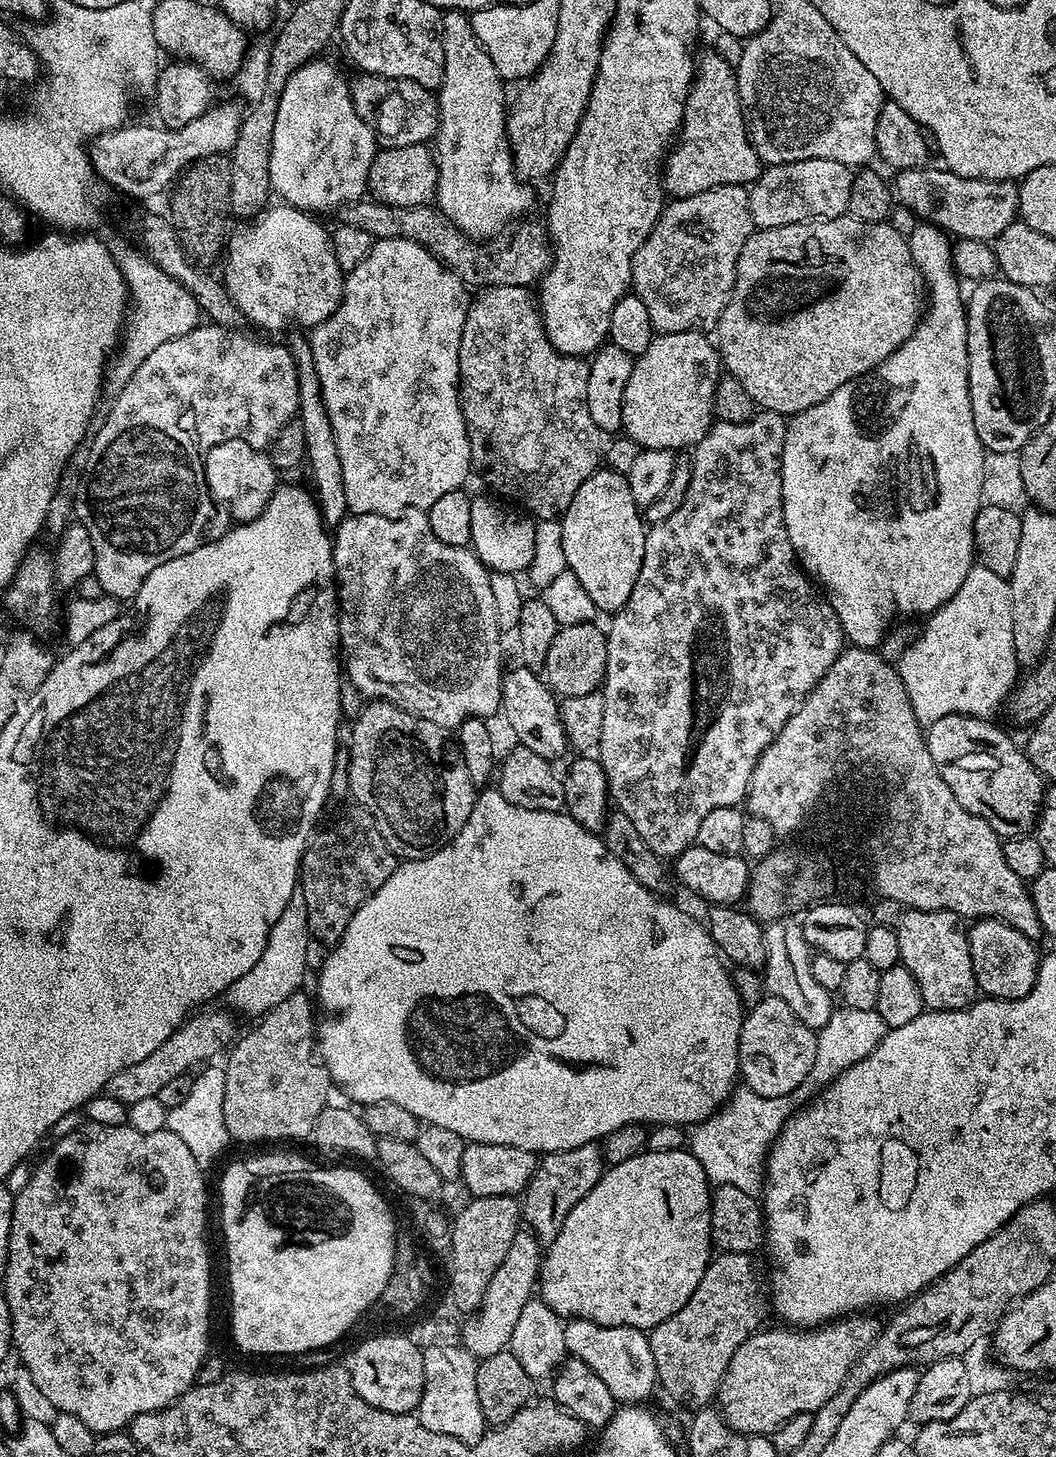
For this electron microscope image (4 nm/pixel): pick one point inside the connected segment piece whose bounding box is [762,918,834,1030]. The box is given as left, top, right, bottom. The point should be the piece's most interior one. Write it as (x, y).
(786, 974)

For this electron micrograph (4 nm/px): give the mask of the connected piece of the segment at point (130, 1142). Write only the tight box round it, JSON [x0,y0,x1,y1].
[2,1123,212,1434]

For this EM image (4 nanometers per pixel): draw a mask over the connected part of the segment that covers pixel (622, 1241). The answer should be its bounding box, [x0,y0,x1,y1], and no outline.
[539,1147,714,1330]

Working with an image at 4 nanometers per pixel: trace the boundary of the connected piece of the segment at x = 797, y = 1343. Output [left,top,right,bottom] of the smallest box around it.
[718,1314,881,1438]

